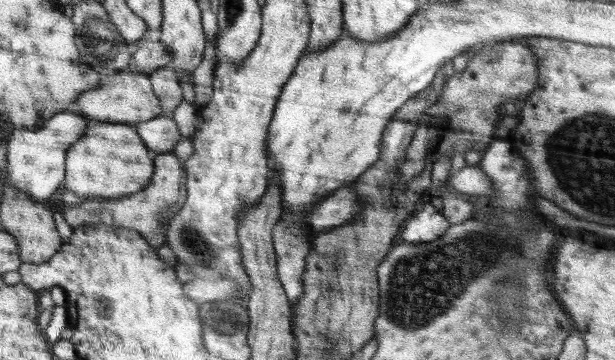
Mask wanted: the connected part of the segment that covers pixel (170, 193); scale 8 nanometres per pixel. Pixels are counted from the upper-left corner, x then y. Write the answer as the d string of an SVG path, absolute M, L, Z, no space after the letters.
M174 152L160 153L155 160L155 174L148 187L141 192L118 199L92 198L91 200L94 202L66 203L60 211L73 230L84 223L94 224L94 227L96 224L106 224L114 227L131 228L142 232L142 236L146 236L146 240L150 240L150 244L154 244L154 248L156 248L156 246L164 244L164 238L166 238L165 222L169 218L173 218L185 202L186 175L184 164L180 163L180 159L176 157Z

